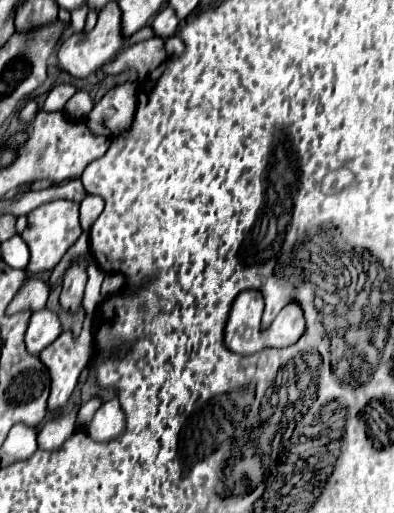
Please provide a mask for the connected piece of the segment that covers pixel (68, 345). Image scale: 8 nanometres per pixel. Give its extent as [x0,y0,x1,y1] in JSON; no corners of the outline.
[39,331,89,411]

